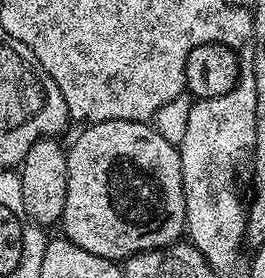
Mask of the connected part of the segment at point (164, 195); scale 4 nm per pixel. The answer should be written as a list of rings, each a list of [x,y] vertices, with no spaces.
[[[99,121],[82,128],[85,129],[74,138],[73,145],[68,145],[67,148],[67,170],[69,171],[67,200],[63,202],[63,214],[59,221],[59,228],[65,231],[62,232],[64,239],[75,242],[75,246],[83,246],[83,250],[89,251],[90,254],[99,254],[99,258],[107,258],[114,262],[124,262],[140,252],[146,252],[152,248],[167,248],[178,243],[186,231],[184,184],[181,177],[181,153],[178,145],[167,142],[167,138],[163,138],[163,134],[159,134],[156,127],[149,122]]]

